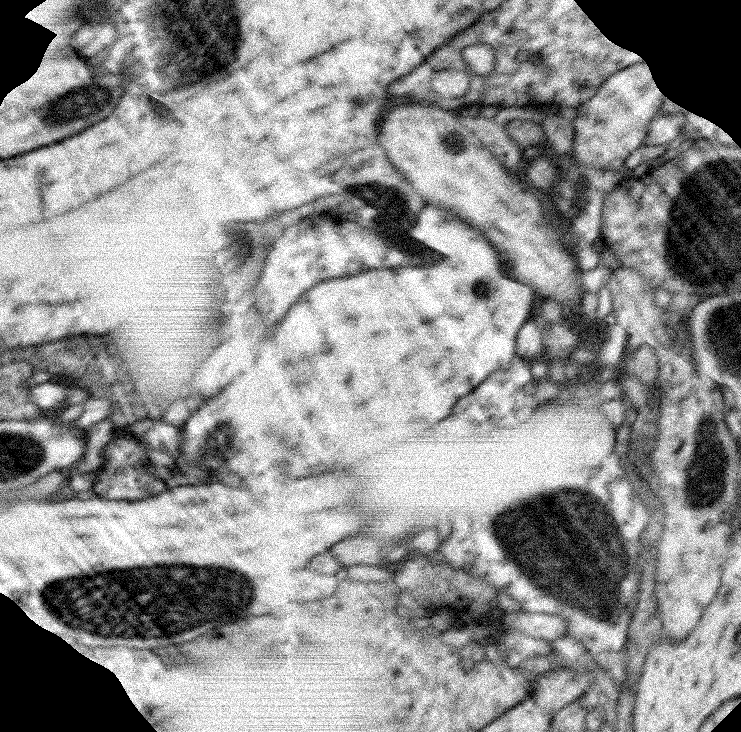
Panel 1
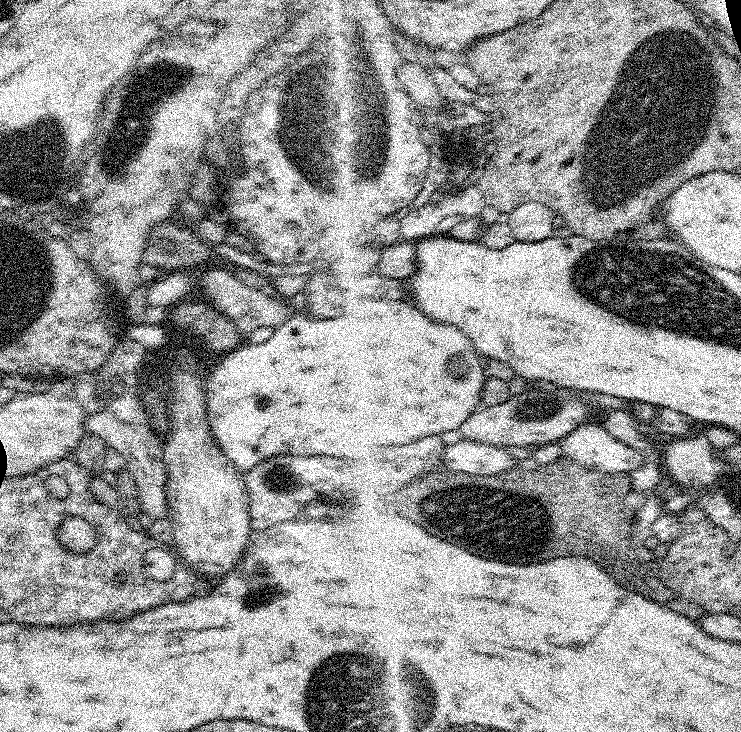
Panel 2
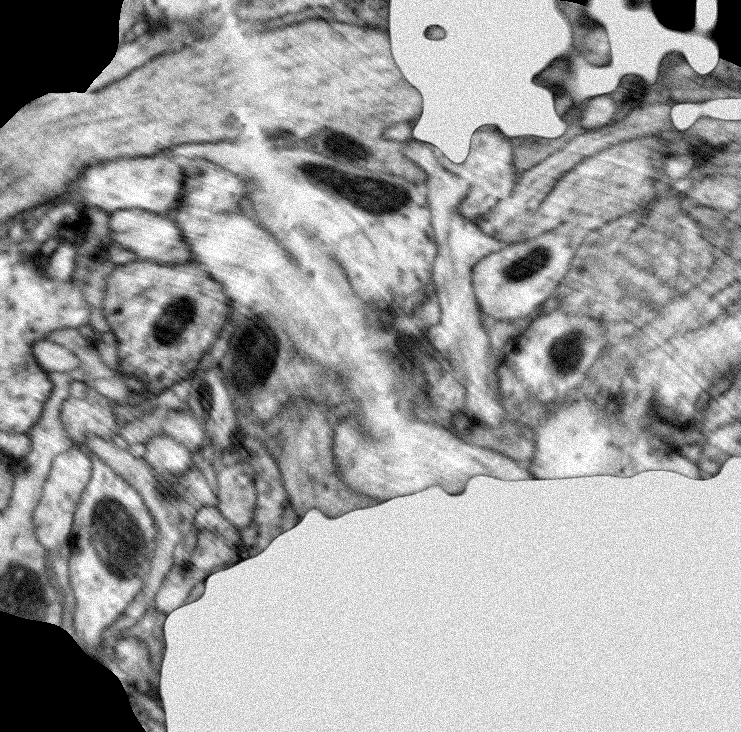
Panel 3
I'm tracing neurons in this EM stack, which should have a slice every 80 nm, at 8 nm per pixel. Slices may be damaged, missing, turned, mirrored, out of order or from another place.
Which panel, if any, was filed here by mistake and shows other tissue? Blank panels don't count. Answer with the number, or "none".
3

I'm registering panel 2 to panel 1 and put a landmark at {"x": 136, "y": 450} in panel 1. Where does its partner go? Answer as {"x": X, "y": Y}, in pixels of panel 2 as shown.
{"x": 610, "y": 436}

